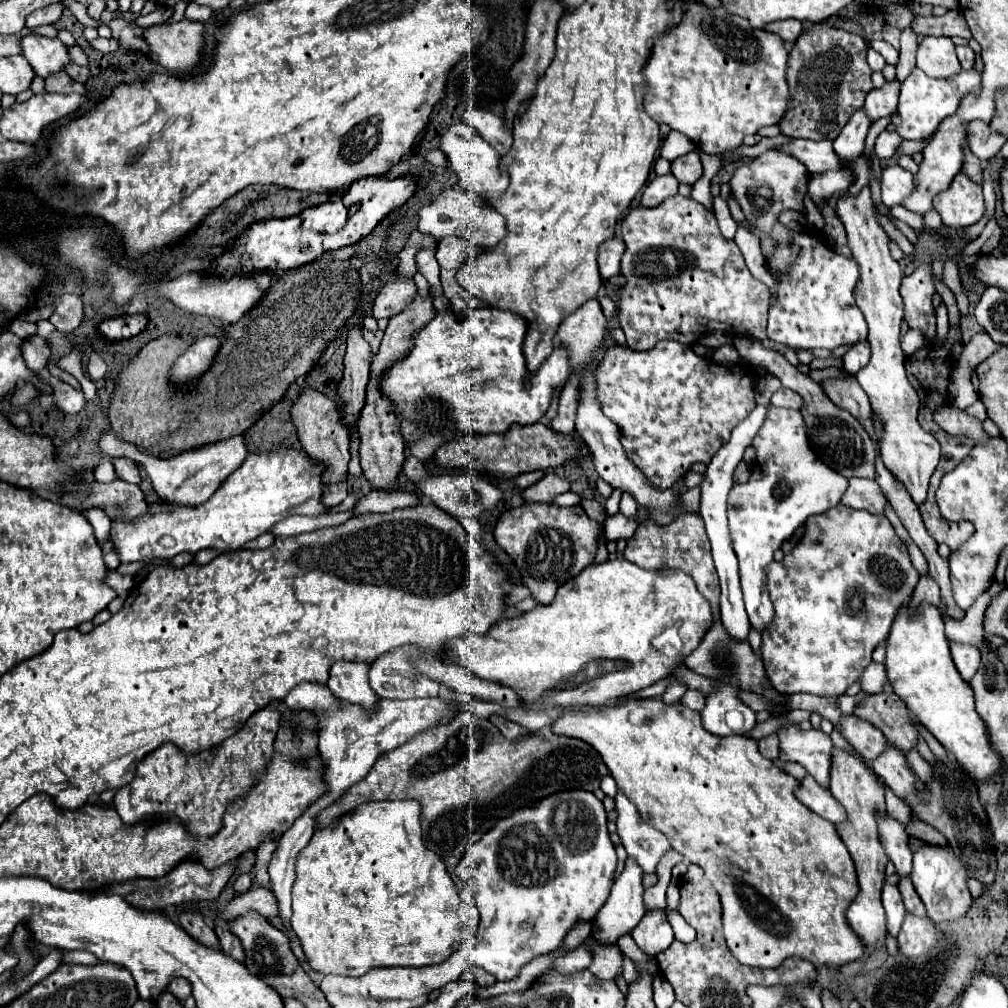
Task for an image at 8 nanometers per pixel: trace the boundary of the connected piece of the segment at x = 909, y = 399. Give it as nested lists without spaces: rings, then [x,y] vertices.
[[[864,187],[858,197],[842,197],[836,203],[836,215],[846,227],[848,247],[852,249],[852,257],[860,265],[862,275],[856,289],[856,303],[860,305],[860,311],[864,313],[870,329],[868,343],[872,347],[872,359],[866,367],[856,373],[856,381],[870,397],[872,413],[882,425],[880,455],[884,465],[904,483],[914,503],[920,505],[926,499],[928,481],[940,461],[940,443],[930,433],[926,433],[916,421],[920,397],[908,381],[904,367],[906,357],[900,349],[900,323],[904,317],[904,303],[900,297],[902,269],[898,261],[890,255],[890,237],[878,221],[868,187]]]

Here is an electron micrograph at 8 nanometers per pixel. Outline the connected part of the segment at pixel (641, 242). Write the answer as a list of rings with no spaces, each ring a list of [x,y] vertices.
[[[674,195],[654,209],[636,207],[622,219],[622,237],[626,243],[622,257],[622,275],[626,277],[626,285],[618,293],[620,327],[626,333],[626,345],[630,349],[648,351],[662,339],[690,345],[708,329],[766,339],[764,327],[770,307],[770,289],[752,277],[736,243],[722,237],[716,217],[698,201]]]

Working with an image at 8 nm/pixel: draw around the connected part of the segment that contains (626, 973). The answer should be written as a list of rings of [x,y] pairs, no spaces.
[[[622,954],[623,958],[623,977],[625,981],[630,984],[638,979],[638,973],[636,971],[635,964],[624,954]]]

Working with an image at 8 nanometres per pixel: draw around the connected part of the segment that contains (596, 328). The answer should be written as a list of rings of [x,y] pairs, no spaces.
[[[596,297],[582,303],[560,323],[558,337],[562,339],[562,345],[570,351],[572,371],[580,369],[580,365],[586,363],[592,351],[600,345],[600,341],[604,339],[604,327],[606,317]]]

